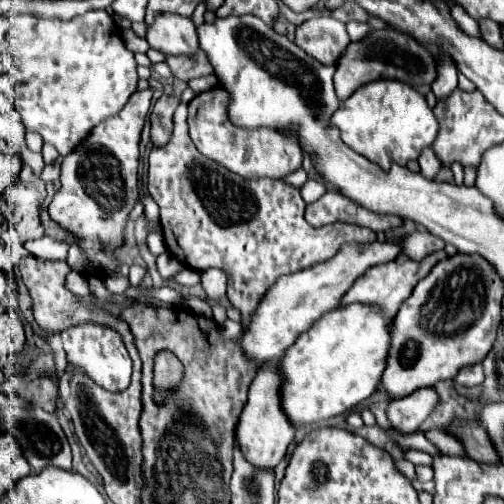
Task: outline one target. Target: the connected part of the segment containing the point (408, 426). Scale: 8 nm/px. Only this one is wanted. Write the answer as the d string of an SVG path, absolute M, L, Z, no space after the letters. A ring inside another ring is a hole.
M423 387L407 395L405 399L391 401L387 415L395 429L409 433L415 431L437 405L439 405L439 395L435 387Z

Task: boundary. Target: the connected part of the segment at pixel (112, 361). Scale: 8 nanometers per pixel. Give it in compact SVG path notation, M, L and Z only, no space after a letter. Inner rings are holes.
M79 323L61 334L68 366L81 368L95 383L109 391L123 391L131 381L131 359L125 343L113 327L103 327L99 323Z

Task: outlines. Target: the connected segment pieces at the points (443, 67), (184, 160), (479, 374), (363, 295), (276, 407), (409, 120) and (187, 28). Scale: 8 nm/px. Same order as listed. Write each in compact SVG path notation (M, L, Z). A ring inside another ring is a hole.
M437 59L437 81L431 83L431 89L437 99L447 97L457 87L457 67L449 59Z
M181 103L175 111L175 117L173 117L173 123L175 123L175 129L173 129L173 135L169 139L169 143L165 147L153 147L151 153L149 153L149 175L147 175L147 191L151 193L151 197L155 199L155 203L159 205L159 219L161 219L161 227L163 227L163 237L165 237L165 243L167 243L167 249L187 267L191 269L197 269L197 271L205 271L209 267L219 267L227 273L227 295L229 295L229 301L241 309L241 315L243 315L243 325L249 321L253 309L257 307L257 303L261 301L261 297L265 295L265 291L281 277L281 275L289 275L289 273L297 273L301 269L307 269L307 267L313 267L317 263L323 263L327 259L331 259L333 255L337 255L337 251L343 247L343 243L375 243L375 233L371 229L365 229L365 227L359 227L359 225L349 225L349 223L333 223L333 225L325 225L325 227L311 227L305 217L303 217L303 209L305 209L305 203L303 203L303 197L301 197L301 191L285 181L275 181L275 179L245 179L245 177L239 177L231 171L227 171L225 167L221 167L219 163L213 163L211 159L205 159L197 147L193 147L193 141L189 137L189 131L187 131L187 105Z
M475 363L475 365L463 367L463 369L457 373L455 383L457 383L457 385L465 385L465 387L473 387L473 385L483 383L483 365L481 365L481 363Z
M435 251L431 255L427 255L425 259L421 261L411 261L409 257L405 255L399 255L397 259L389 261L389 263L381 263L381 265L375 265L371 267L369 271L365 271L365 275L357 277L353 287L343 295L341 299L341 305L351 305L351 303L369 303L369 305L377 305L381 307L381 311L385 311L385 315L389 317L395 317L399 305L411 295L413 287L435 267L435 263L439 263L441 259L445 259L447 253L445 251Z
M271 363L261 365L261 369L257 371L257 379L253 379L253 383L249 387L249 399L247 399L247 403L241 411L239 423L237 423L237 431L235 431L237 443L241 447L241 453L253 467L261 467L261 469L277 467L285 459L287 447L295 435L293 425L289 423L289 419L285 417L285 413L281 409L279 387L281 387L281 375L279 375L277 367Z
M381 79L359 87L333 113L331 123L339 129L345 145L383 169L387 169L391 161L405 165L407 161L417 159L421 151L433 143L439 131L439 123L425 97L407 83L395 79Z
M163 11L147 27L147 43L165 55L191 55L199 49L197 31L191 19Z

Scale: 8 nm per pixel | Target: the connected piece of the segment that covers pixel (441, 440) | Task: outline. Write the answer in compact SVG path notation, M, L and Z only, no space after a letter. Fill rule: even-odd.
M433 429L433 431L427 431L425 435L427 435L429 441L433 441L447 455L467 455L465 447L463 447L463 441L457 439L455 435L451 435L451 433L447 433L447 431Z

